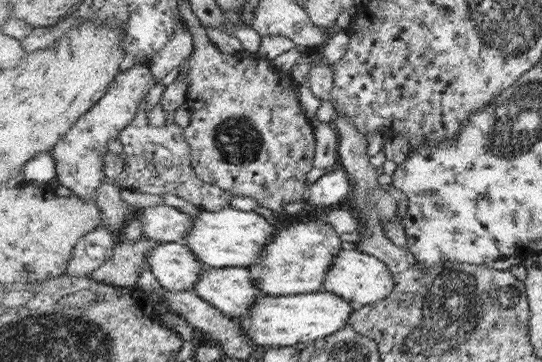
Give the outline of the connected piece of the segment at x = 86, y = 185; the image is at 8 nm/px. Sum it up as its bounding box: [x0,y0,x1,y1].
[52,64,160,199]

